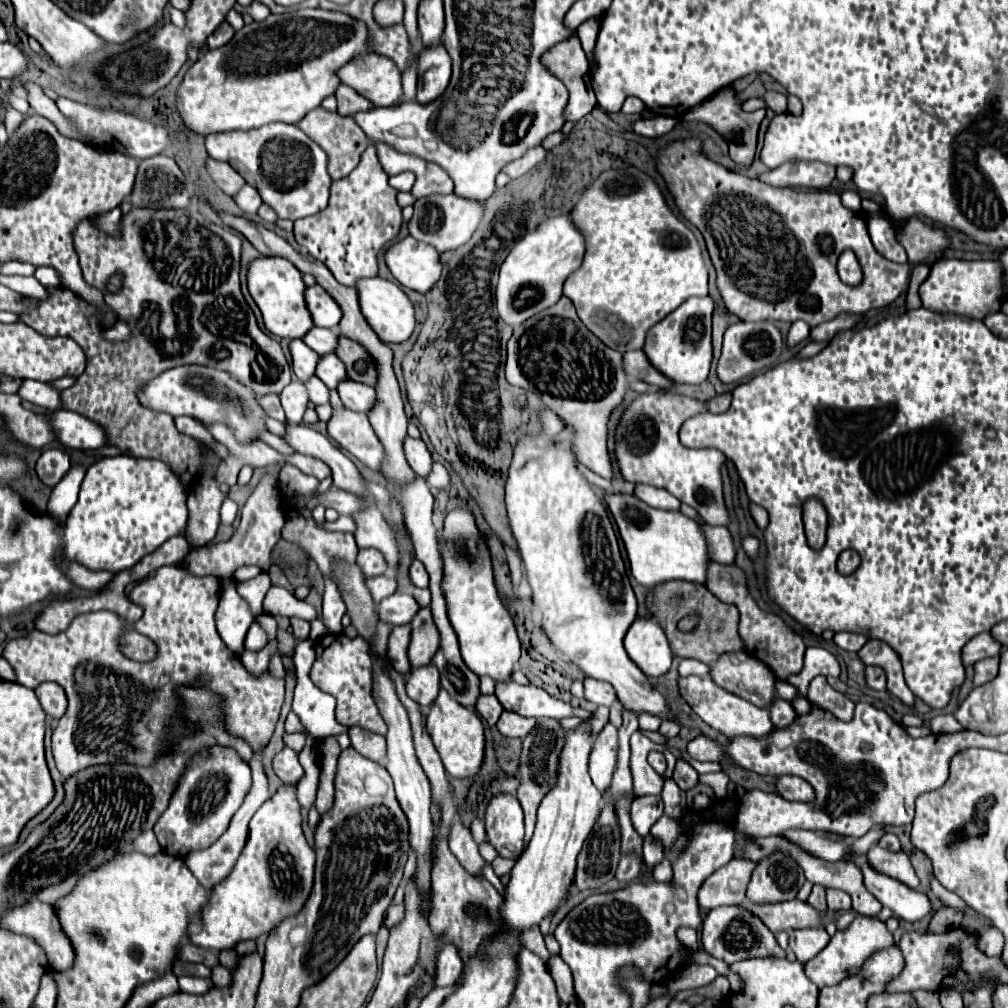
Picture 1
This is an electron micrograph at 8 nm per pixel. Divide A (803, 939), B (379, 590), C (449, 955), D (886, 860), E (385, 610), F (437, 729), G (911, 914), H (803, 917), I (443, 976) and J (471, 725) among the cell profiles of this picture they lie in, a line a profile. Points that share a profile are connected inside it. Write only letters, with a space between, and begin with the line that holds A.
A
B
C I
D
E
F J
G
H

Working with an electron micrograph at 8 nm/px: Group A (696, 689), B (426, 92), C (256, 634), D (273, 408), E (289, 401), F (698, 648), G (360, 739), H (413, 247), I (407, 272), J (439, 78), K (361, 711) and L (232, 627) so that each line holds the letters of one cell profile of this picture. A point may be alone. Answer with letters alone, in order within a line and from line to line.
A
B J
C
D
E
F
G
H I
K
L

